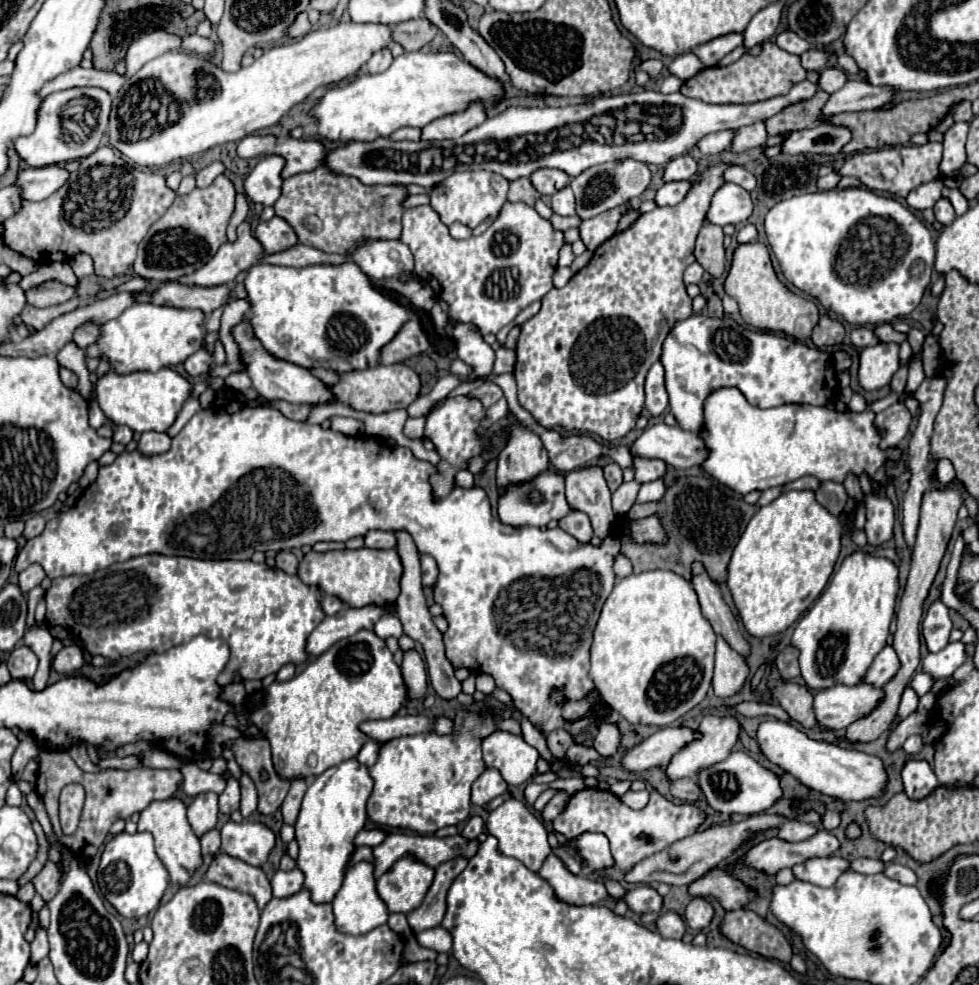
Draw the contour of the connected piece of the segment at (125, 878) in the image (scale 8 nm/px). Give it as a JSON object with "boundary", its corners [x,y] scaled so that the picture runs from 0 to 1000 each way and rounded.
{"boundary":[[[126,844],[107,858],[99,884],[99,894],[103,907],[120,923],[120,927],[134,933],[134,931],[146,931],[156,923],[160,923],[173,898],[173,886],[158,866],[154,846],[132,848]]]}

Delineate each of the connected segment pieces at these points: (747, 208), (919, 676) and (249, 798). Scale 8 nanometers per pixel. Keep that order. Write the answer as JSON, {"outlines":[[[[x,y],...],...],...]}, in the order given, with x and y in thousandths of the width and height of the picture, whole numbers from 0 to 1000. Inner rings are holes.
{"outlines":[[[[741,186],[726,204],[722,222],[732,228],[753,228],[761,226],[769,216],[767,198],[761,192],[755,192],[751,186]]],[[[938,682],[934,685],[930,697],[941,708],[950,702],[955,692],[956,690],[951,689],[946,683]]],[[[248,787],[246,789],[246,819],[244,819],[244,823],[250,831],[263,823],[263,811],[265,809],[263,809],[258,793],[252,787]]]]}

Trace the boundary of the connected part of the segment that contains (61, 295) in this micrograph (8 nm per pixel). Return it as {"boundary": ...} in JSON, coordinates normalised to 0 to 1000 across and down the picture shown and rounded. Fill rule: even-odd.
{"boundary":[[[48,285],[40,291],[34,291],[30,295],[26,295],[28,308],[36,310],[36,312],[52,312],[52,310],[60,310],[66,308],[70,304],[75,304],[79,297],[77,291],[68,291],[60,285]]]}

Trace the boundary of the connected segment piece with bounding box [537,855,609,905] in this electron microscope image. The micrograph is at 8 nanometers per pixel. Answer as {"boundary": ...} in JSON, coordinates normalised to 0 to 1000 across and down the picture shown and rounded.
{"boundary":[[[561,868],[553,882],[549,884],[549,888],[553,892],[557,892],[567,909],[577,915],[577,917],[585,917],[585,919],[608,919],[614,913],[622,911],[620,903],[616,896],[610,896],[606,892],[600,892],[596,888],[585,888],[571,870]]]}

